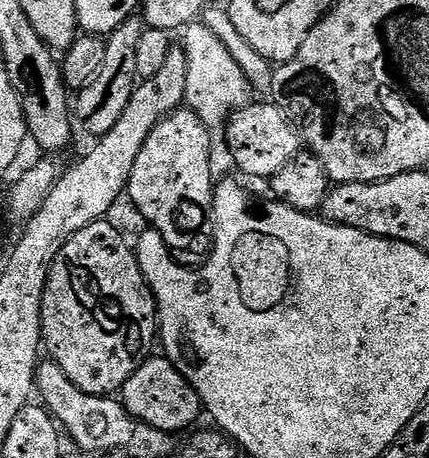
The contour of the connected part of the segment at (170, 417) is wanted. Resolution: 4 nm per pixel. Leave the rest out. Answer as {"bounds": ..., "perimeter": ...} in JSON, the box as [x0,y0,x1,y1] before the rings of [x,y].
{"bounds":[121,357,201,433],"perimeter":[[[152,357],[145,360],[125,381],[121,392],[121,402],[134,419],[153,425],[168,433],[179,433],[198,415],[201,404],[191,383],[166,357]]]}

